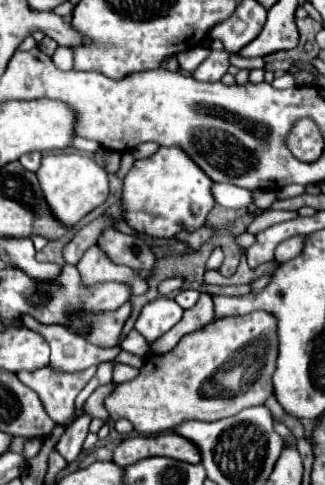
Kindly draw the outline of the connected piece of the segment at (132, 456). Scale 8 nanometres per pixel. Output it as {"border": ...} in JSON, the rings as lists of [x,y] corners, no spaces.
{"border":[[[173,432],[127,438],[115,448],[113,462],[125,468],[127,464],[135,464],[137,460],[143,460],[149,456],[167,456],[181,462],[189,462],[189,464],[201,462],[199,448],[191,440]]]}

